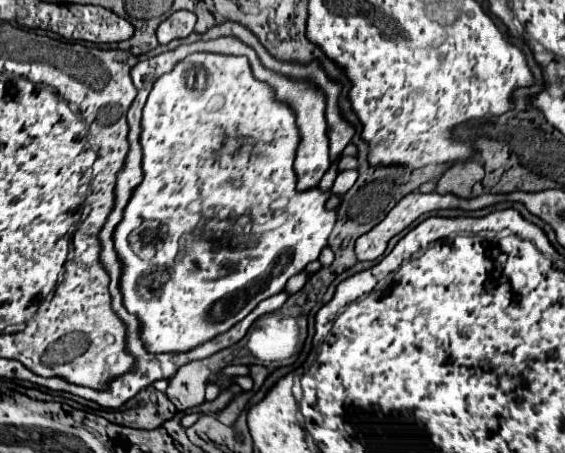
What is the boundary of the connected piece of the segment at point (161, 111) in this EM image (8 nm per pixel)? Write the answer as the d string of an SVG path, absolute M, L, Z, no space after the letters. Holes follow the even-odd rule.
M194 53L190 57L186 57L184 61L180 61L174 71L162 75L156 83L154 89L148 95L146 107L144 107L144 115L142 115L142 127L144 133L140 137L140 145L144 151L144 159L142 159L142 169L144 169L144 181L138 185L138 189L134 189L134 195L128 203L128 207L124 209L124 219L118 225L118 229L114 231L114 245L116 251L124 263L124 275L122 275L122 293L126 297L126 293L134 293L134 287L140 289L148 289L148 287L162 287L166 283L172 283L172 287L162 287L162 301L160 305L154 309L156 311L132 311L140 317L142 321L142 339L146 341L146 347L152 353L184 353L190 351L192 347L198 347L222 333L226 333L230 327L234 327L238 321L242 321L260 301L280 293L288 279L300 271L304 271L304 267L312 261L318 259L320 251L328 245L328 235L334 229L336 223L336 211L328 211L326 209L326 201L330 197L330 193L322 193L320 189L312 189L312 191L296 191L296 173L294 173L294 153L296 147L300 143L300 135L296 129L296 119L294 113L288 105L274 101L272 95L272 87L266 83L260 83L252 77L250 65L246 57L230 57L230 55L214 55L214 53ZM204 73L204 83L200 85L196 75ZM226 144L226 155L222 153L222 147ZM232 180L242 180L240 187L234 187ZM210 229L214 229L214 233L230 233L230 229L234 229L234 241L218 241L218 237L214 240L207 241L206 233L210 233Z

